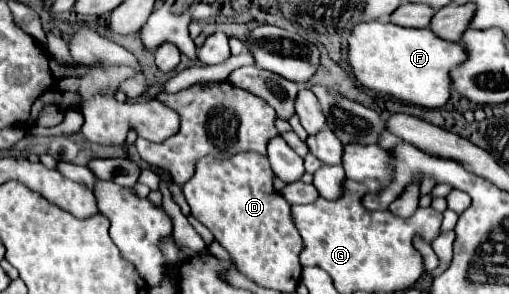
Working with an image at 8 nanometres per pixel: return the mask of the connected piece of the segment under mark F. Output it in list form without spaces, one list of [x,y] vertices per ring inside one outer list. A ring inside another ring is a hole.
[[[379,20],[357,24],[349,44],[349,64],[361,86],[425,108],[445,106],[451,96],[451,70],[467,58],[463,42],[443,40],[429,28],[405,28]]]

